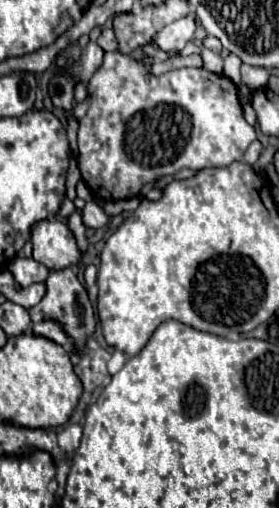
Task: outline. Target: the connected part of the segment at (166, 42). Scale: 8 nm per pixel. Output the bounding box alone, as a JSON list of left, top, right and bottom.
[157,16,195,52]

